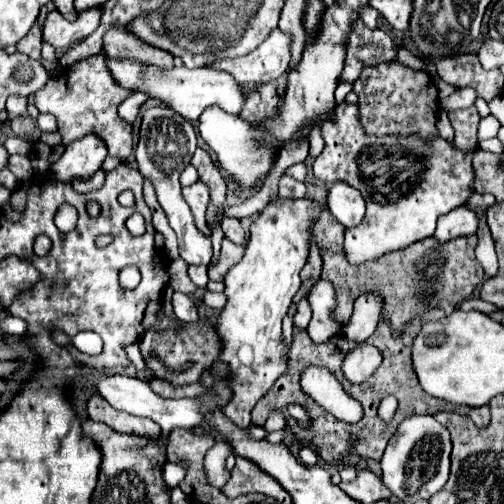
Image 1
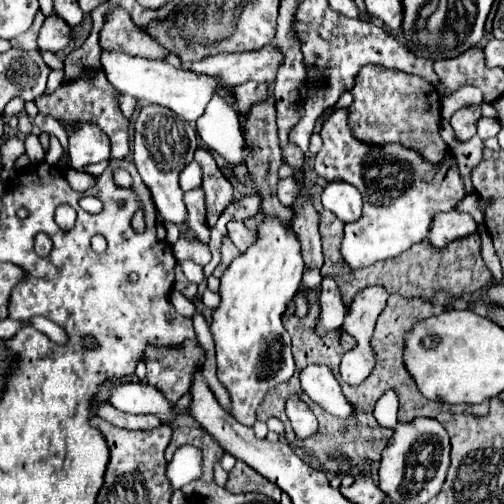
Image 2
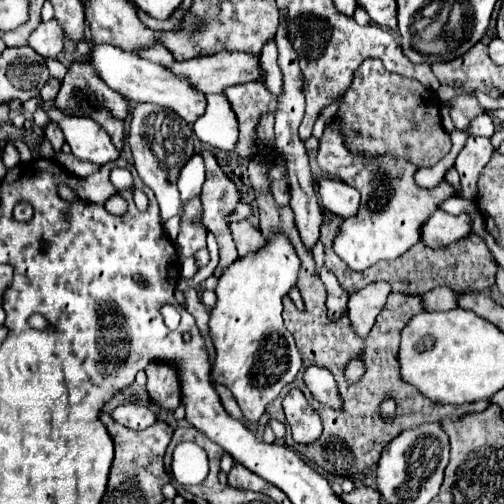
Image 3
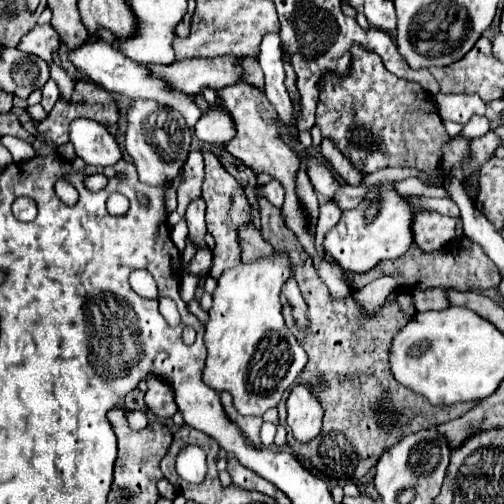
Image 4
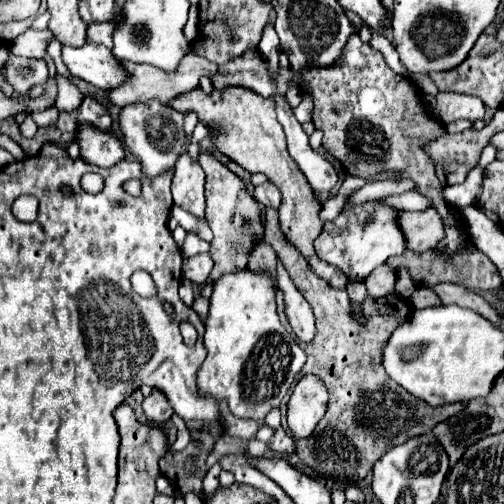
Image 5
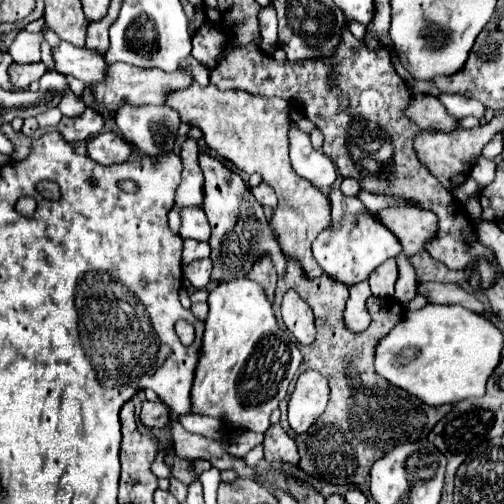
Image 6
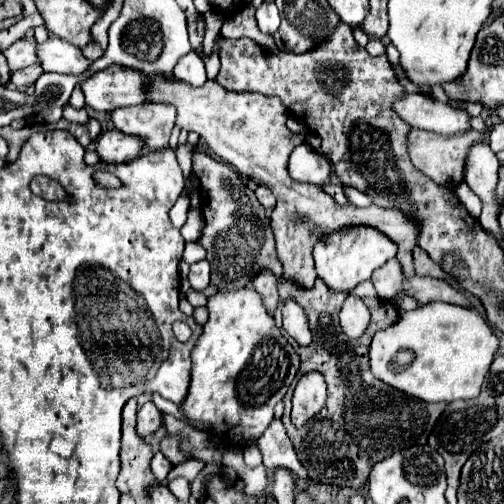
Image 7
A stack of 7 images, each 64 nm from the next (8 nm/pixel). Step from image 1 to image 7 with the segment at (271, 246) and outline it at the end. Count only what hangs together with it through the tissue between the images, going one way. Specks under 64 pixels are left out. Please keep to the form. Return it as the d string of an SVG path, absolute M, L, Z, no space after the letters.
M252 288L236 290L236 292L216 292L208 298L210 318L202 328L202 334L192 350L192 372L190 372L190 388L180 404L180 410L186 420L194 424L196 430L210 428L208 432L216 438L222 438L228 444L240 444L250 438L258 438L274 418L274 406L284 398L290 382L298 370L298 354L294 352L290 338L274 326L274 318L264 312L264 304L260 294Z

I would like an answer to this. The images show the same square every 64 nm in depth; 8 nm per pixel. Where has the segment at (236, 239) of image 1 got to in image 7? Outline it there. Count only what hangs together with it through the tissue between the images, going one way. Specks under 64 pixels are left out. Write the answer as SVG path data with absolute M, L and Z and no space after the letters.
M260 272L260 276L256 276L256 280L254 280L254 290L262 296L262 302L268 310L268 314L274 314L274 310L278 306L276 276L272 276L272 272Z

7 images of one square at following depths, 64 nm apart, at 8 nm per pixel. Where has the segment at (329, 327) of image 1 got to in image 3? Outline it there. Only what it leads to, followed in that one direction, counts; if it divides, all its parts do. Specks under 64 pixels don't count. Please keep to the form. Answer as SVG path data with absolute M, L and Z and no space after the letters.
M322 266L318 270L318 276L322 278L322 282L328 290L328 312L330 312L330 316L340 316L348 304L348 292L338 284L338 278L328 268Z

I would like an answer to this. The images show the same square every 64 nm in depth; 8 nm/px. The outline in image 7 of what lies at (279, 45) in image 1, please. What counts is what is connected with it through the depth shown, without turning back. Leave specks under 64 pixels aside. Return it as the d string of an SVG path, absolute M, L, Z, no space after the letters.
M108 66L92 74L80 84L86 104L100 112L112 112L120 106L134 106L146 100L144 96L146 74L124 66Z

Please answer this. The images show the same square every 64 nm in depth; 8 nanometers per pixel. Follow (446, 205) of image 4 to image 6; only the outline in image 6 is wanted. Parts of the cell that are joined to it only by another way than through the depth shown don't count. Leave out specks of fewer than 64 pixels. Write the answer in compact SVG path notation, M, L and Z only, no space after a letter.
M360 190L360 192L356 194L356 198L358 198L366 208L370 208L370 210L386 208L386 206L396 206L396 204L404 204L402 200L392 200L390 196L374 196L374 194L366 192L366 190Z

